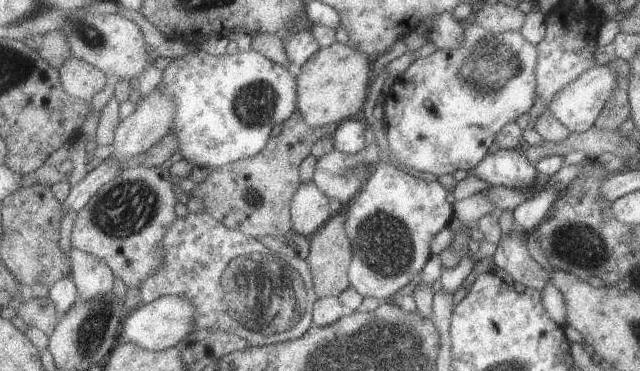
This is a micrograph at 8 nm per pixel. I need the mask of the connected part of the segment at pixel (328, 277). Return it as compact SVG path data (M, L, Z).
M341 210L313 237L312 255L309 261L313 268L314 285L319 299L330 296L340 297L349 287L352 287L350 270L354 263L354 245L351 244L351 239L347 234L347 221L347 211Z

